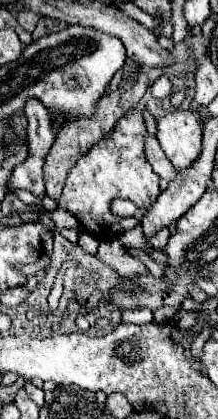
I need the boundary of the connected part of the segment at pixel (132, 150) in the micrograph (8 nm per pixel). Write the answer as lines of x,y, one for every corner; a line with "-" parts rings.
131,110
115,124
113,132
99,140
87,154
83,154
67,174
59,206
73,214
87,234
97,236
99,240
121,236
121,232
127,232
137,226
137,220
133,216
129,218
113,216
111,200
127,198
133,204
137,204
137,208
141,208
145,204
153,204
161,194
159,176
145,160
145,152
141,148
141,132
145,132
143,116
139,110

